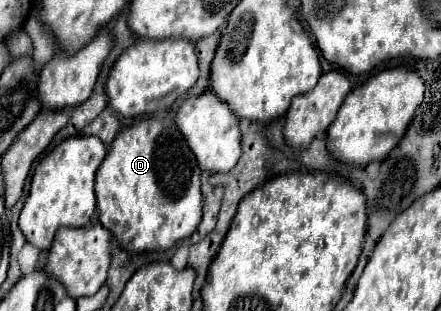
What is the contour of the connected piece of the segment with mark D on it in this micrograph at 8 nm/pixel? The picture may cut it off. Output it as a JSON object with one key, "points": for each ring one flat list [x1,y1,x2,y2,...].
{"points":[[150,116,126,126,112,142,108,156,96,174,96,198,100,210,100,222,114,236,118,246,126,252,154,252,168,250,178,240,188,238,202,218,202,192,200,192,200,168,186,140,178,132,176,124,168,118]]}

